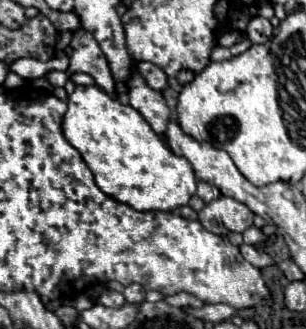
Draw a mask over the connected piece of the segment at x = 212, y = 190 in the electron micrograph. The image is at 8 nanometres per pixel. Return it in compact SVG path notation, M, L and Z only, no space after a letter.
M199 180L199 182L197 182L197 192L195 192L195 194L197 194L201 200L211 202L211 200L219 198L219 188L215 188L215 186L211 186L211 184Z

